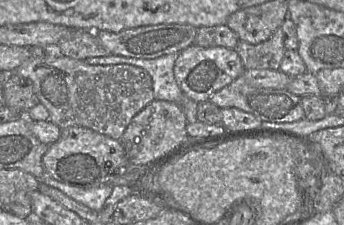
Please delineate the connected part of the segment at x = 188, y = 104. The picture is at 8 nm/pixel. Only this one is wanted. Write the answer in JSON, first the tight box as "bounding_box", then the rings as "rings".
{"bounding_box":[83,53,198,123],"rings":[[[173,53],[155,59],[107,55],[104,57],[90,57],[83,61],[88,65],[129,64],[145,70],[152,79],[154,100],[176,103],[184,111],[187,123],[194,123],[198,121],[197,103],[181,91],[174,77],[174,65],[178,54]]]}

